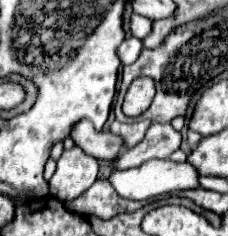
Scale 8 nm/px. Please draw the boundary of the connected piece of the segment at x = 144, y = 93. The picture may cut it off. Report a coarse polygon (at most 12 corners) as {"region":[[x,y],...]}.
{"region":[[136,78],[122,110],[146,110],[154,98],[154,82]]}

